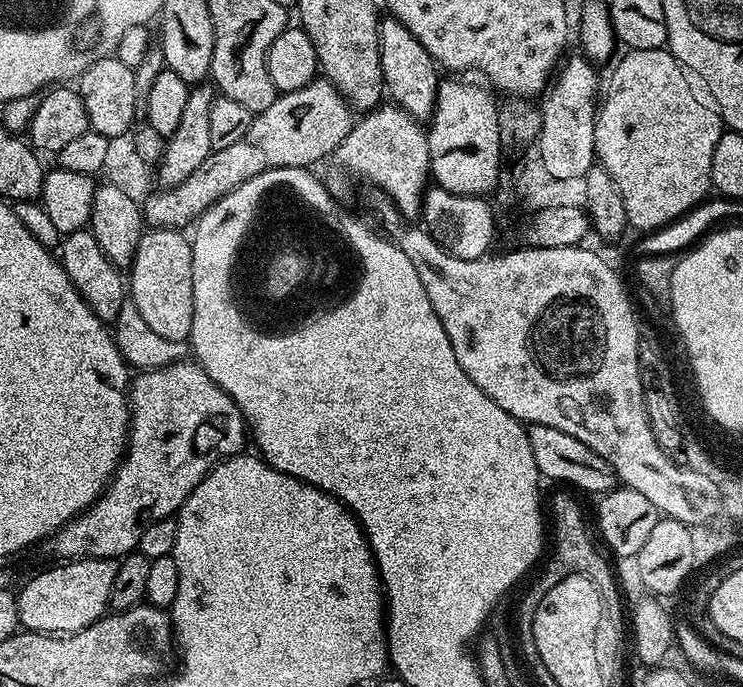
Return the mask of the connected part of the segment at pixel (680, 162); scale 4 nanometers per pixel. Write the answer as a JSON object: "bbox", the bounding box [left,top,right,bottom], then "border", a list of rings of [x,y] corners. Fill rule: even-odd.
{"bbox":[595,47,726,230],"border":[[[667,47],[654,50],[633,48],[623,54],[625,56],[617,62],[612,72],[608,97],[595,113],[595,159],[612,179],[614,186],[618,186],[629,225],[633,229],[657,230],[691,212],[708,196],[706,194],[712,188],[714,146],[718,146],[718,138],[726,128],[719,111],[712,106],[707,108],[692,93],[685,69]]]}

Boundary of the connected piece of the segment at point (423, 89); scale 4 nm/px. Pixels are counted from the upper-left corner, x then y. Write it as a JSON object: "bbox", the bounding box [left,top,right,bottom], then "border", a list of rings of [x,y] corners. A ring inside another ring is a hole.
{"bbox":[380,18,442,122],"border":[[[395,18],[380,20],[380,65],[384,75],[384,87],[391,103],[397,104],[421,122],[431,121],[436,105],[436,88],[442,79],[436,61],[426,54],[426,48]]]}

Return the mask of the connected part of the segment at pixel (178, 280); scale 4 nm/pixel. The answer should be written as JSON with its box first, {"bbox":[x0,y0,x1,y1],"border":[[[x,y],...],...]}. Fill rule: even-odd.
{"bbox":[130,227,194,341],"border":[[[149,227],[130,265],[130,297],[142,319],[161,338],[187,341],[194,322],[192,242],[175,228]]]}

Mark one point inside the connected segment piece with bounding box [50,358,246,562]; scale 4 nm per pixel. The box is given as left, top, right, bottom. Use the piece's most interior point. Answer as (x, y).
(182, 424)

